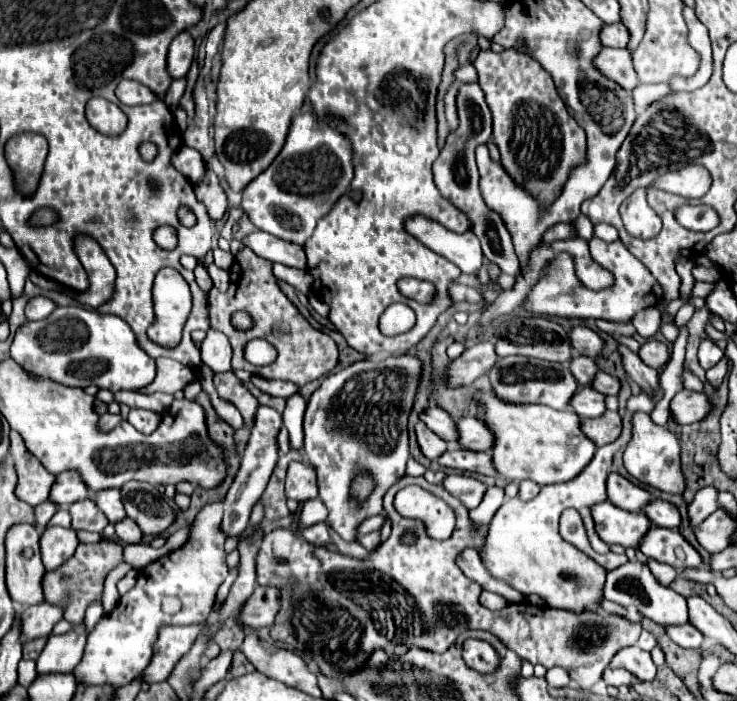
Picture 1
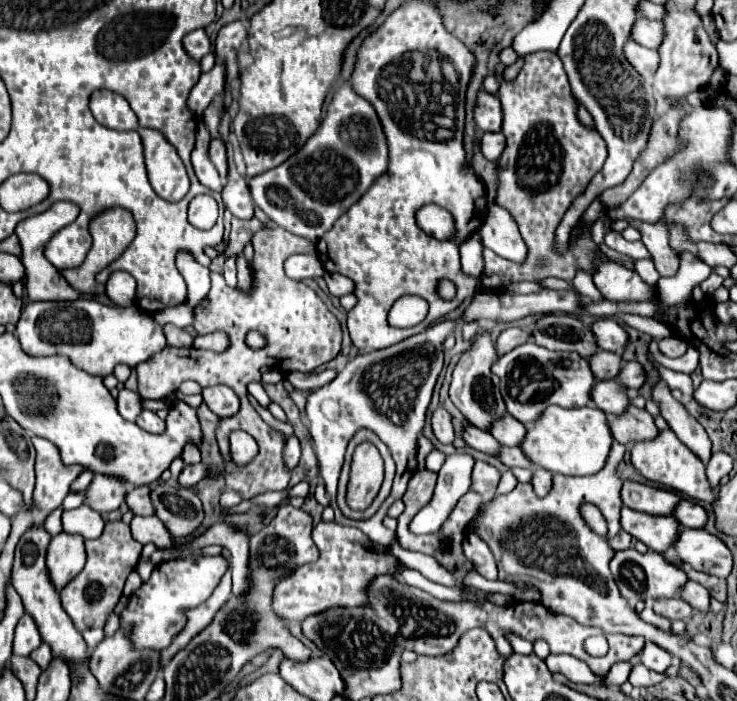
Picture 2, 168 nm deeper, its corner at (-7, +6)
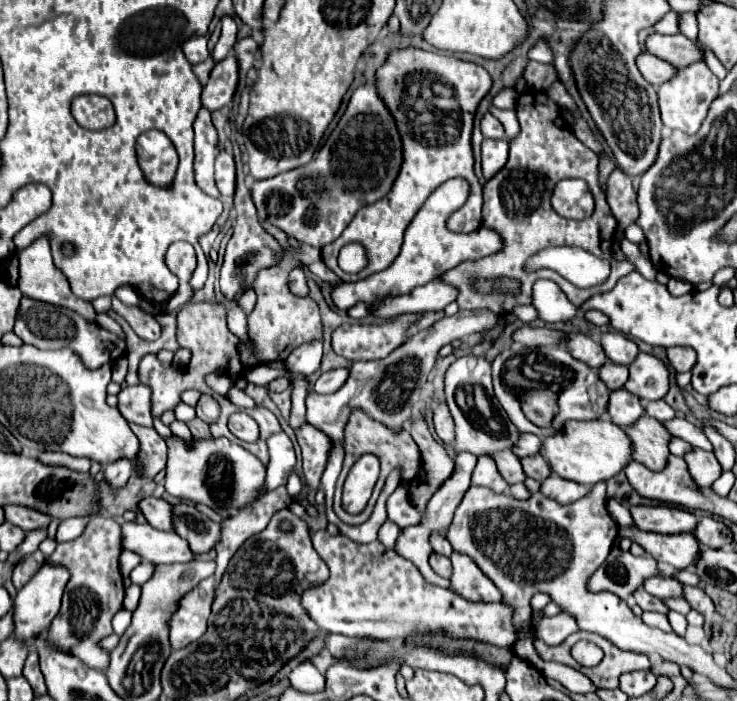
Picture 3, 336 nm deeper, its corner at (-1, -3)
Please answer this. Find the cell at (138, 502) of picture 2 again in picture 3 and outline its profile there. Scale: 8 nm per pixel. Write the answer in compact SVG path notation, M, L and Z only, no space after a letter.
M143 498L137 510L145 516L145 520L157 530L171 530L171 504L161 498Z

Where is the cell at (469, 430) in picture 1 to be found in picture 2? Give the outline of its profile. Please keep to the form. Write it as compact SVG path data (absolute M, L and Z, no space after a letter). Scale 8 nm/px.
M505 415L501 421L493 423L491 427L491 433L493 437L501 443L501 445L507 445L507 447L515 447L515 445L521 445L521 439L525 439L525 425L517 419L513 419L511 415Z

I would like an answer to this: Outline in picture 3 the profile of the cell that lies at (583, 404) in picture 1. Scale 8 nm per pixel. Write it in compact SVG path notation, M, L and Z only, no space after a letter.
M613 390L607 402L607 414L619 428L627 428L643 414L643 406L639 404L639 398L627 390Z

